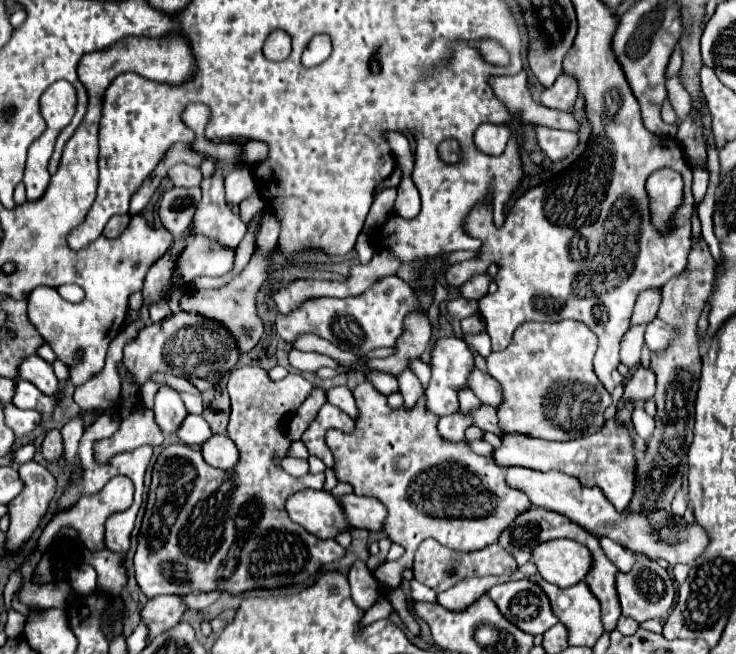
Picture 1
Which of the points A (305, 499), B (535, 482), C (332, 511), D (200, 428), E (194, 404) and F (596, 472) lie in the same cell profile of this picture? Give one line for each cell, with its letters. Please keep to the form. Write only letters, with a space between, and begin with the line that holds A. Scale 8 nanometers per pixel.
A C
B
D
E
F

